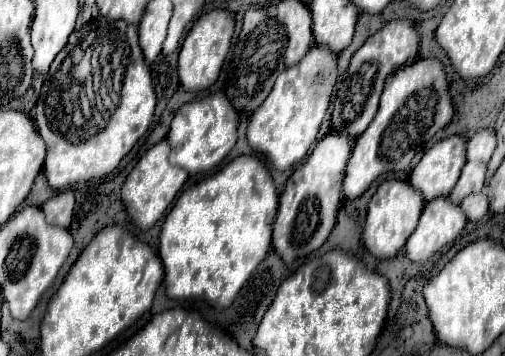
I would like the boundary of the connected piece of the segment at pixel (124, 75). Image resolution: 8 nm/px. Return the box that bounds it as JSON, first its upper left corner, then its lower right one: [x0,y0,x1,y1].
[35,18,155,190]

